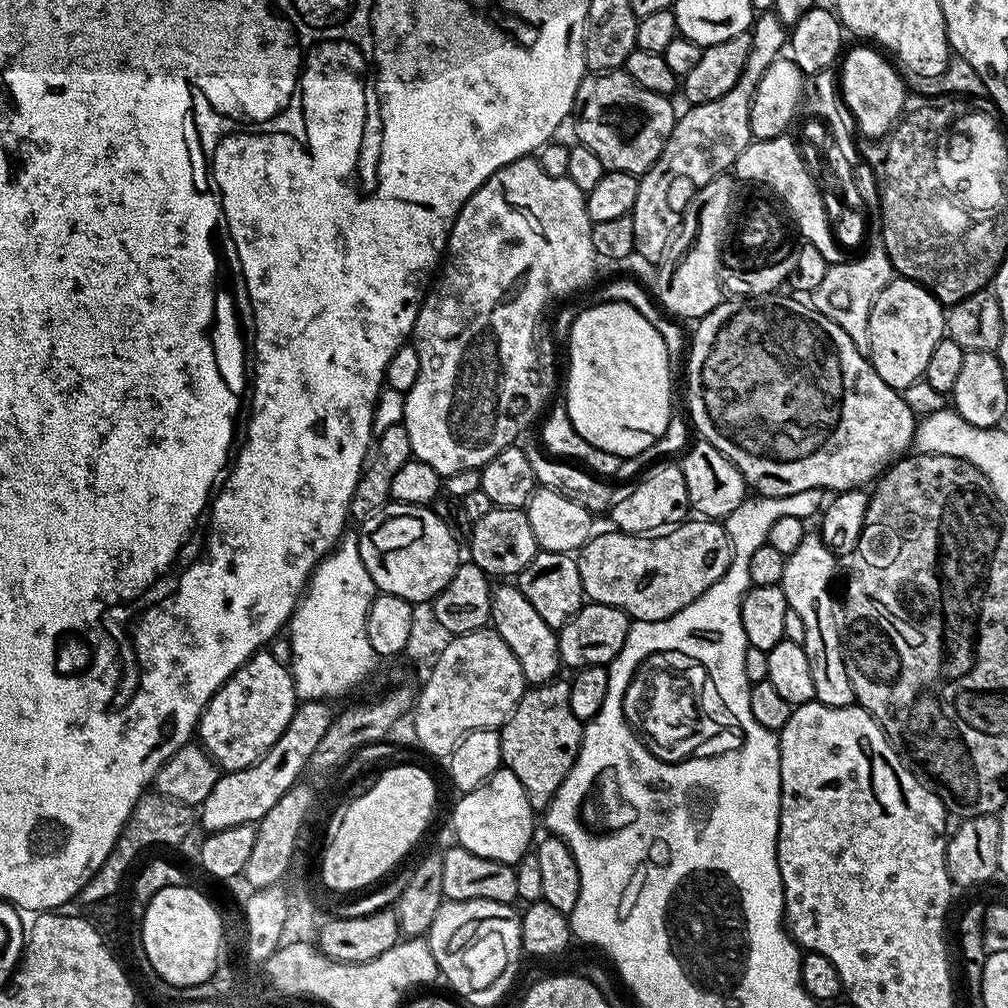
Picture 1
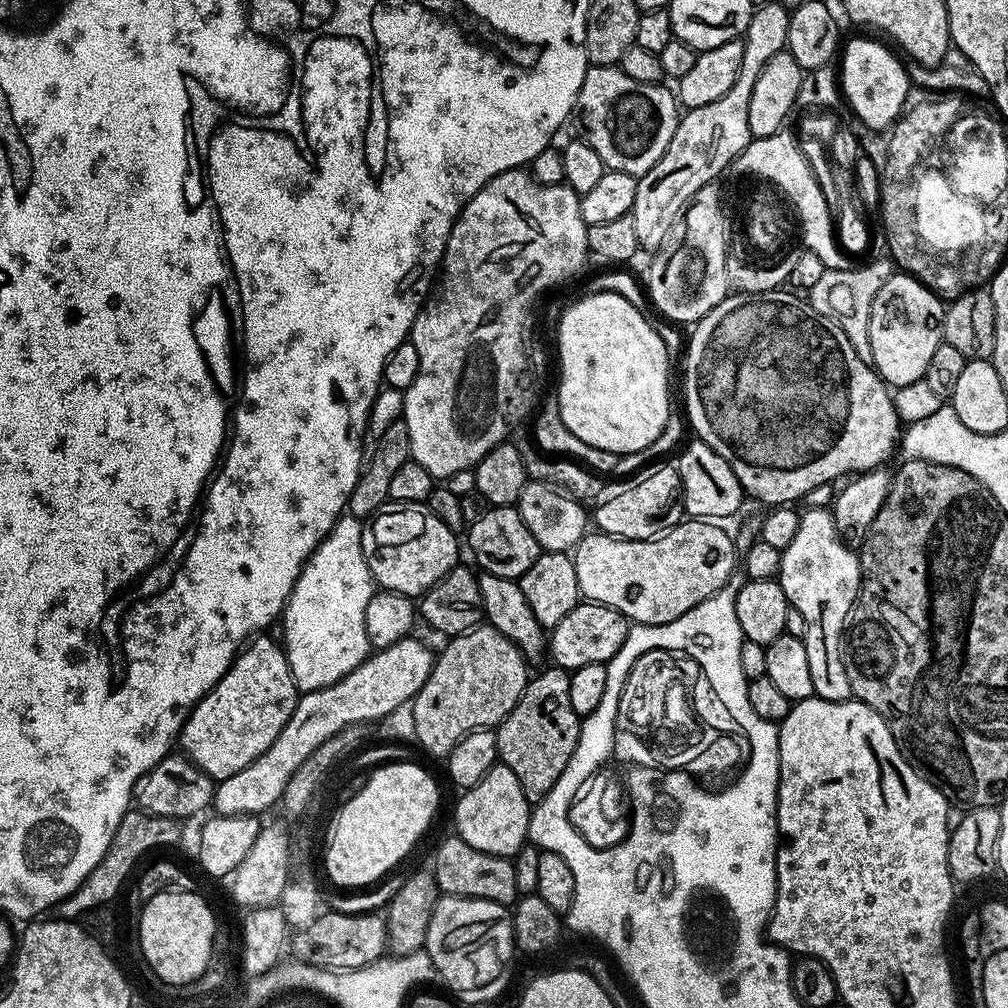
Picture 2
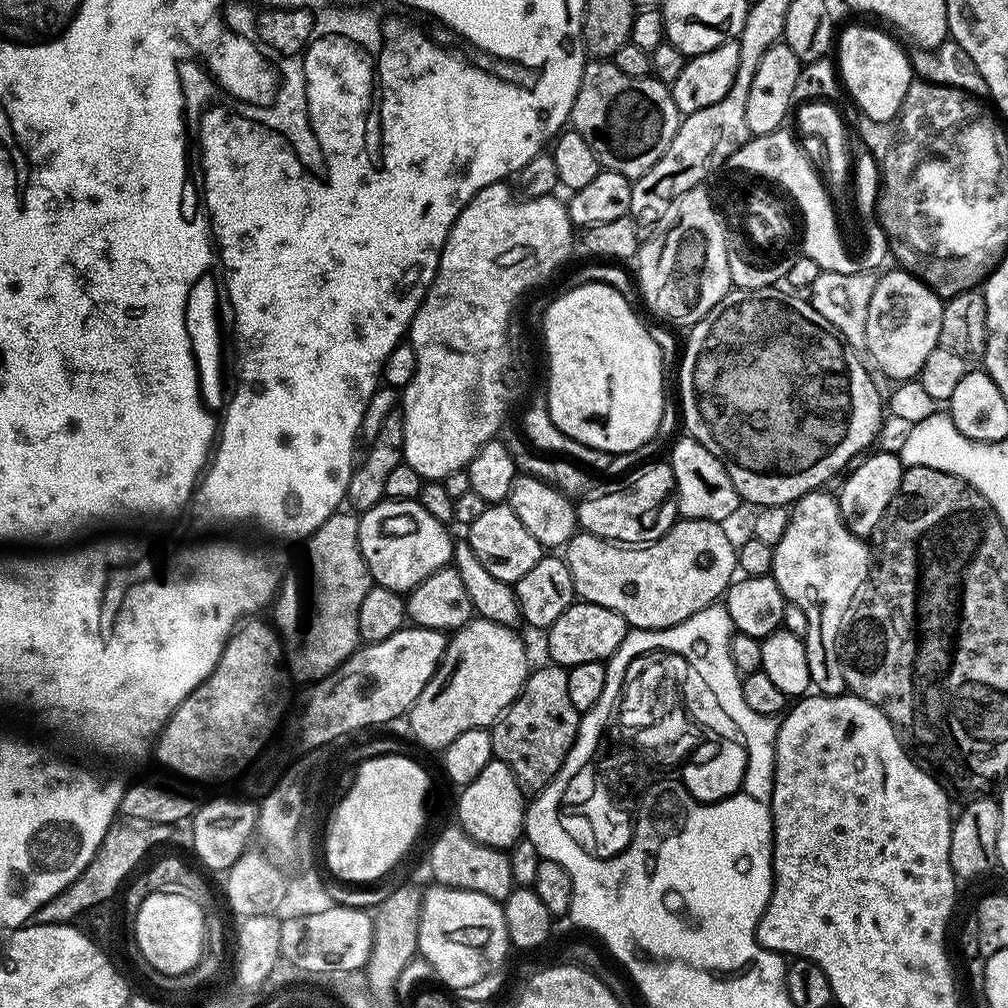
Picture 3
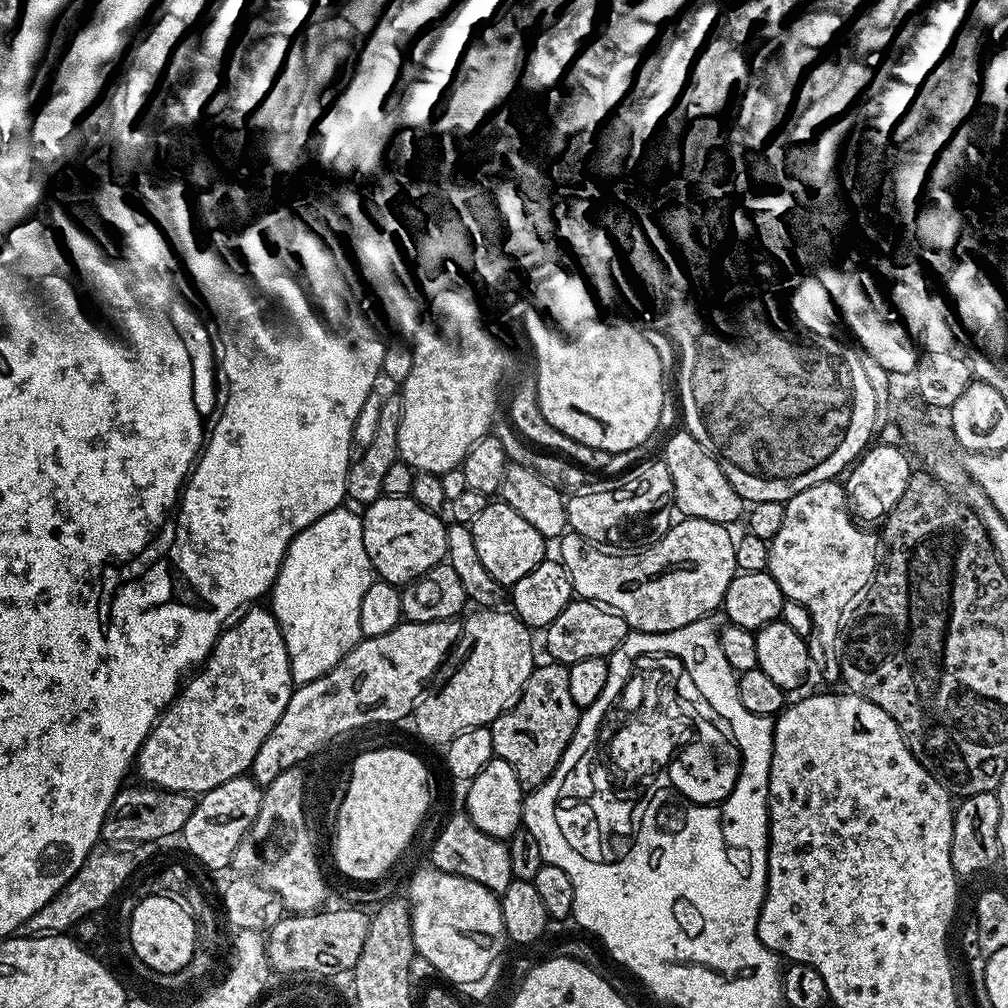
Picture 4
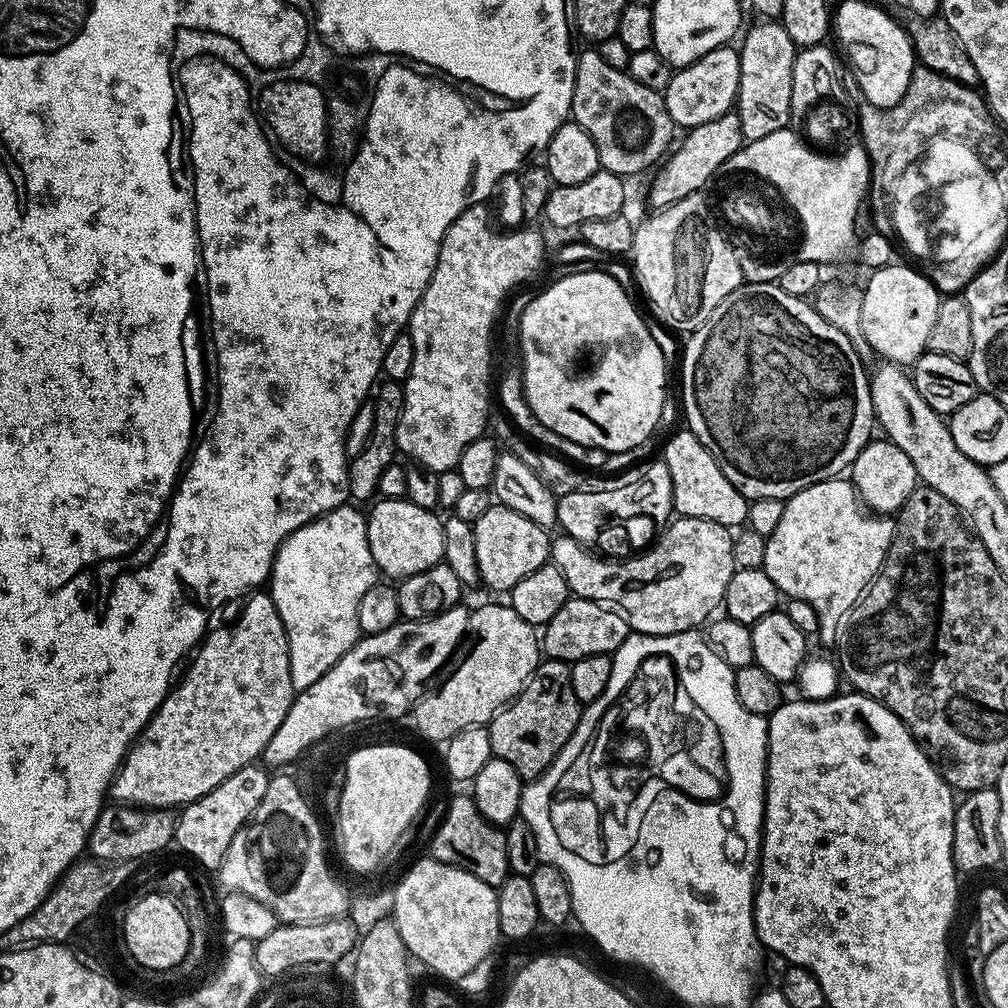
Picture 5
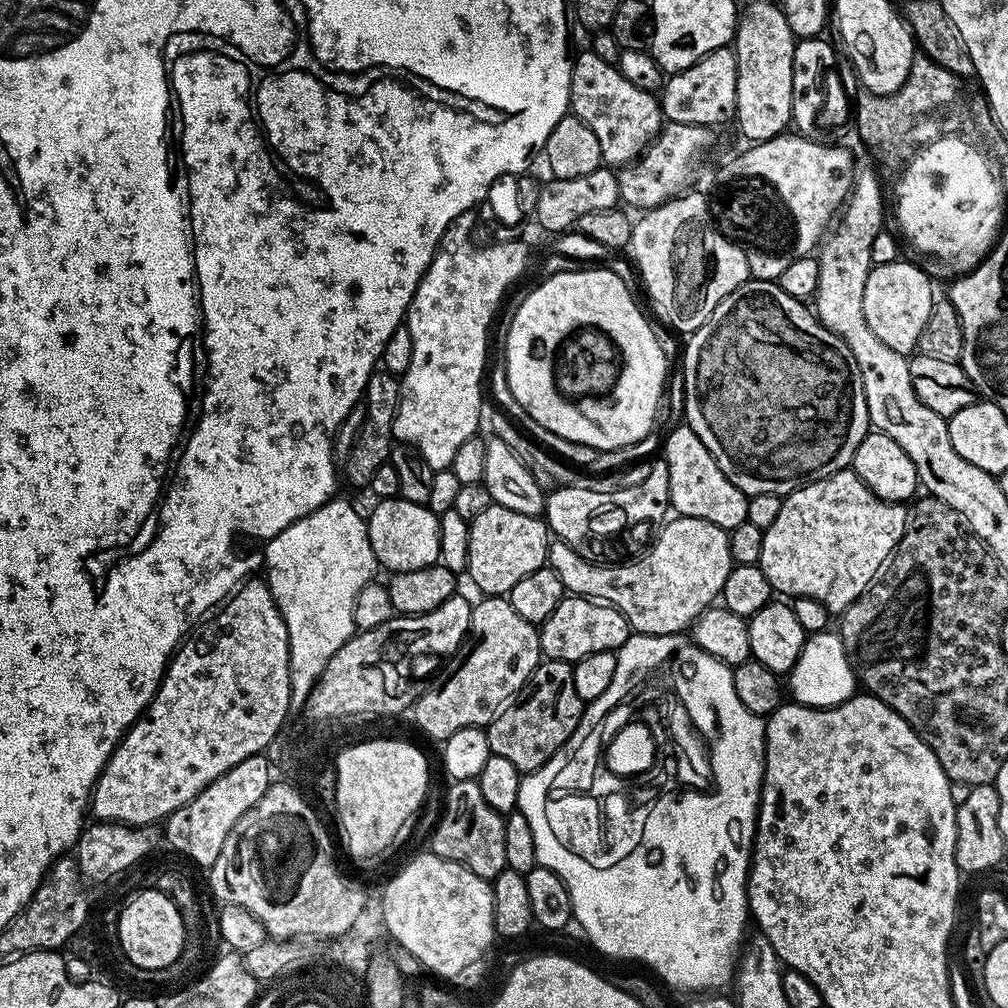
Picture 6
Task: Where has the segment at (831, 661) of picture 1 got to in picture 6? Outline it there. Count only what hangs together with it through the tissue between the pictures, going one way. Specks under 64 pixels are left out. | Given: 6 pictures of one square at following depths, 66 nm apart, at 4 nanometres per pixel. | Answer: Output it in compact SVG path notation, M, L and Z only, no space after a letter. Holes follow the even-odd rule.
M851 470L835 472L830 474L824 480L815 480L809 484L804 484L801 488L794 489L782 499L782 510L778 510L778 518L774 518L774 522L769 528L763 529L764 537L762 538L762 548L759 565L766 574L766 578L770 582L770 586L777 592L785 592L785 597L795 598L805 596L806 598L814 598L818 602L822 602L822 606L826 606L829 614L842 614L848 609L855 600L861 599L873 587L874 581L881 575L882 569L892 559L892 553L901 547L900 539L902 534L910 523L910 512L903 503L895 500L880 500L866 486L866 482L862 482L862 478L858 478L858 474Z

